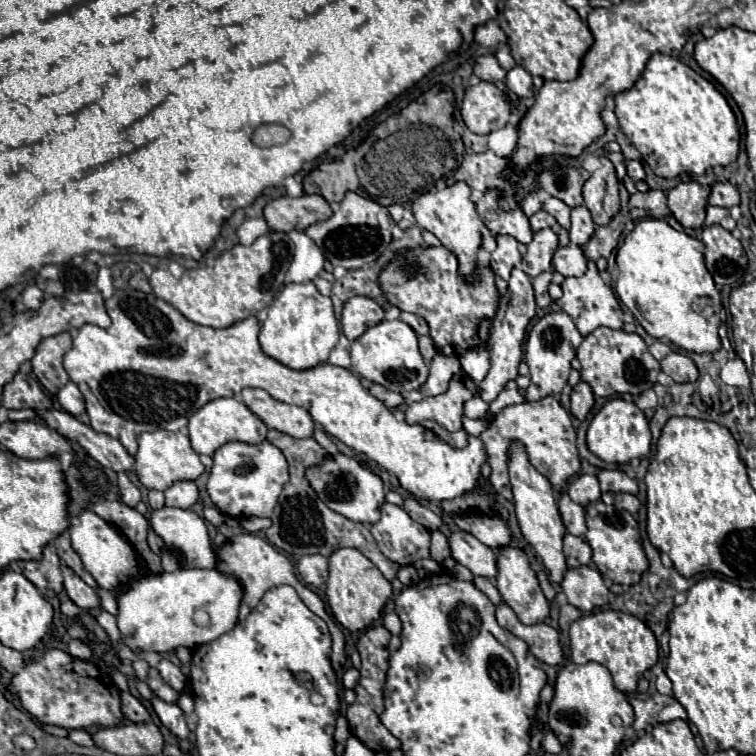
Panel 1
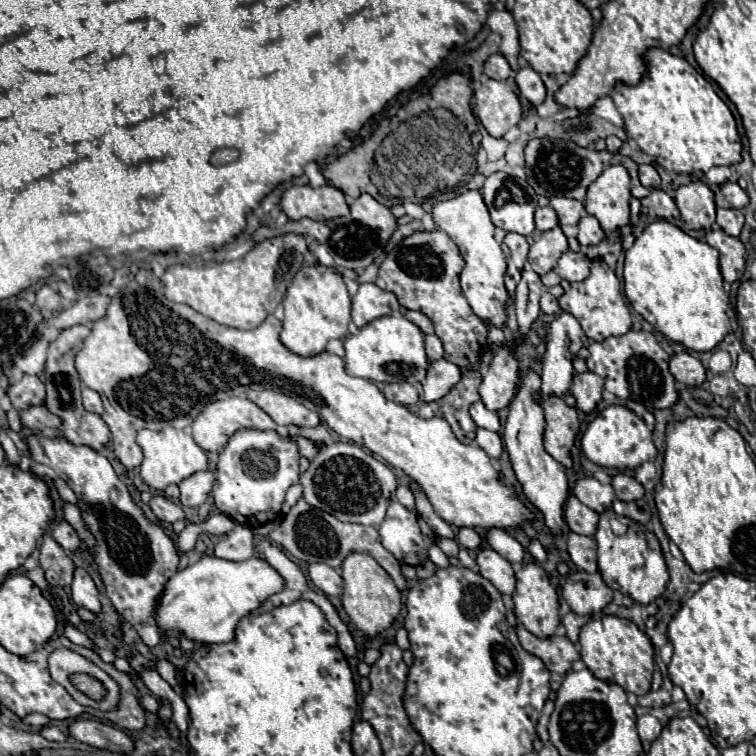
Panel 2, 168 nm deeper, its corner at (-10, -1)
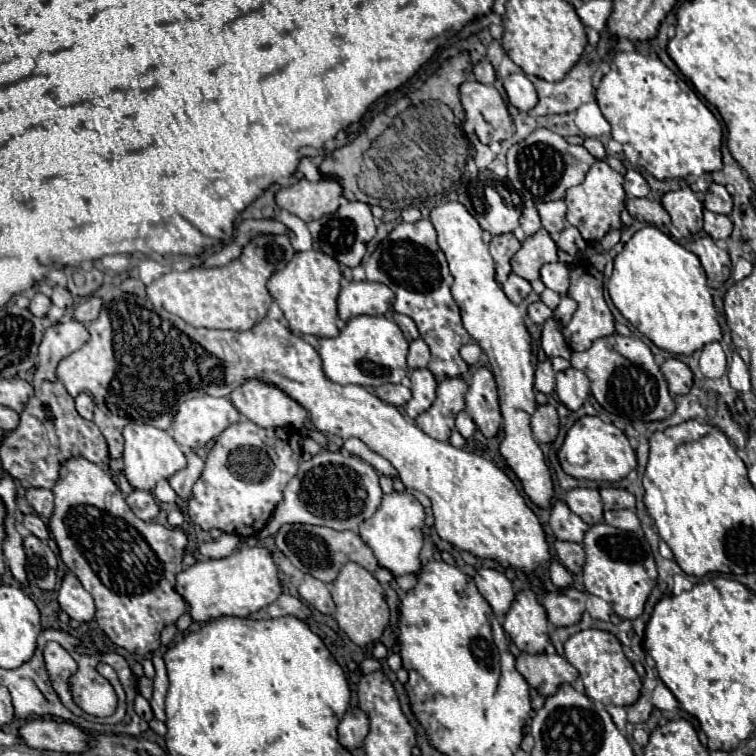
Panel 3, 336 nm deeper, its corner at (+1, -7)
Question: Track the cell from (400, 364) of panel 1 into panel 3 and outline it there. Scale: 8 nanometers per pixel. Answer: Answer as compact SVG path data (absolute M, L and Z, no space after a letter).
M357 316L351 318L335 338L321 338L323 372L337 384L359 384L377 388L381 384L401 384L407 376L407 348L401 328L385 316Z

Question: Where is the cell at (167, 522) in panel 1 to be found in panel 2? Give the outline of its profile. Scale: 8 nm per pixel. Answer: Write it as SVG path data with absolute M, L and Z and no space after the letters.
M154 494L148 502L150 510L154 512L154 516L160 520L160 522L176 522L178 518L184 518L184 512L178 504L174 504L170 498L162 496L162 494Z

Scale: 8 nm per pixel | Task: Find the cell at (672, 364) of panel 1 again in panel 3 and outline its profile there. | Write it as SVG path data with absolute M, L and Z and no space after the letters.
M669 358L661 364L661 372L667 380L671 394L689 394L693 386L693 374L687 364L683 364L677 358Z

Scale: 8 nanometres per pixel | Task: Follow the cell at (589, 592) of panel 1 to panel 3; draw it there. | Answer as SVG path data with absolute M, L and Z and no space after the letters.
M569 586L557 592L549 592L543 600L543 606L547 610L547 618L555 626L573 626L581 620L585 612L585 602L587 592Z

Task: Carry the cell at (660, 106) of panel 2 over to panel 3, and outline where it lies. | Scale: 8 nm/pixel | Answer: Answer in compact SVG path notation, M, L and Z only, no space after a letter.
M619 52L611 70L601 78L597 88L597 104L611 124L611 136L623 144L623 152L627 160L635 166L645 168L659 180L667 178L683 178L687 174L701 176L705 172L715 172L723 168L721 160L721 124L713 116L713 112L699 100L695 90L681 80L673 70L669 70L659 58L639 54L639 52Z

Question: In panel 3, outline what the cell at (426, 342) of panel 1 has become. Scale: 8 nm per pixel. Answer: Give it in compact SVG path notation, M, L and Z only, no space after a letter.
M419 338L419 340L413 340L409 344L409 354L407 354L407 364L409 368L427 368L431 360L431 352L429 352L429 346Z

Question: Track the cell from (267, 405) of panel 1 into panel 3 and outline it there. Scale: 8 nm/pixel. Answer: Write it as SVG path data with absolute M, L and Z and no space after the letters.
M247 382L231 394L233 406L261 428L303 428L307 412L275 386Z

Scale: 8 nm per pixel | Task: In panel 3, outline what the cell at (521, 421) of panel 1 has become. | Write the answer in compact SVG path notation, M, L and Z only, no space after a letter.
M537 406L537 412L531 418L531 428L539 444L551 444L559 434L559 418L555 406Z

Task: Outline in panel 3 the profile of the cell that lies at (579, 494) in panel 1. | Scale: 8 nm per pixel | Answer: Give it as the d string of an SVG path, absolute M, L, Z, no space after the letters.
M573 488L565 494L565 504L573 514L583 518L589 526L603 522L603 502L595 488Z

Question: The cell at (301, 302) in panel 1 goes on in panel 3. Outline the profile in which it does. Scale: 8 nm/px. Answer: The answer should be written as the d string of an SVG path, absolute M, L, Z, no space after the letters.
M319 250L295 254L293 260L269 278L267 288L273 300L285 314L285 320L293 332L317 338L333 338L339 334L337 328L337 296L339 296L341 270L333 258Z

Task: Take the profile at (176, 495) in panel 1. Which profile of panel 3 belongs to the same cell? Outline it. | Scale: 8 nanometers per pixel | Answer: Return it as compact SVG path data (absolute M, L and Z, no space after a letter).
M187 452L187 460L189 460L189 466L185 470L179 470L177 474L173 474L173 478L169 478L171 488L177 492L177 496L181 500L191 498L193 484L201 478L201 472L205 468L205 462L195 452Z

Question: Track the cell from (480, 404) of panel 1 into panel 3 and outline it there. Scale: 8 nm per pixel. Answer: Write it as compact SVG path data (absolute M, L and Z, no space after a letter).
M465 410L457 414L455 426L457 426L457 430L461 432L461 436L463 436L463 438L471 438L471 436L475 434L475 430L477 430L477 426L475 426L473 418L471 418L471 416L469 416Z

